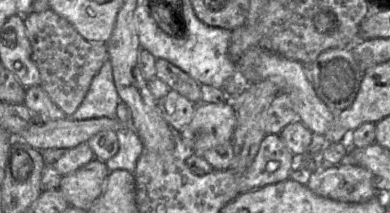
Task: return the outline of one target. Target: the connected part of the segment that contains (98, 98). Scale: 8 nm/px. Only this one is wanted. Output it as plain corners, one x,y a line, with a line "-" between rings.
107,59
71,119
86,120
102,117
117,119
116,109
119,102
120,97
114,84
112,65

